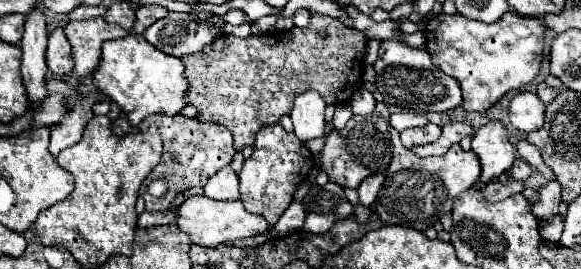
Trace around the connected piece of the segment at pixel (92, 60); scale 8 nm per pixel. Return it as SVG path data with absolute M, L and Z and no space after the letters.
M102 17L88 19L88 21L70 21L64 27L64 33L72 47L72 59L74 59L72 75L76 79L96 71L100 63L100 55L102 55L100 47L104 41L130 35L130 31L120 29L120 25L106 23Z

